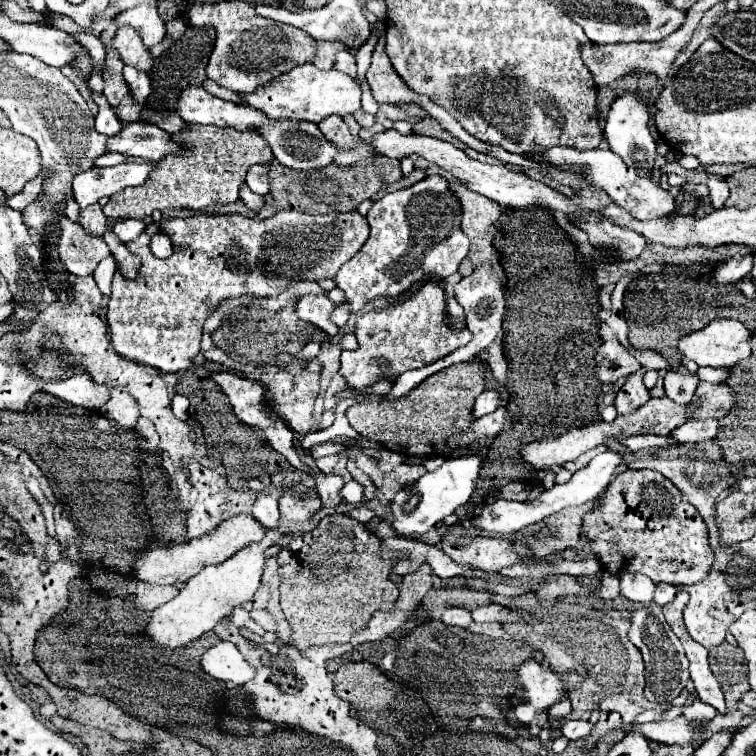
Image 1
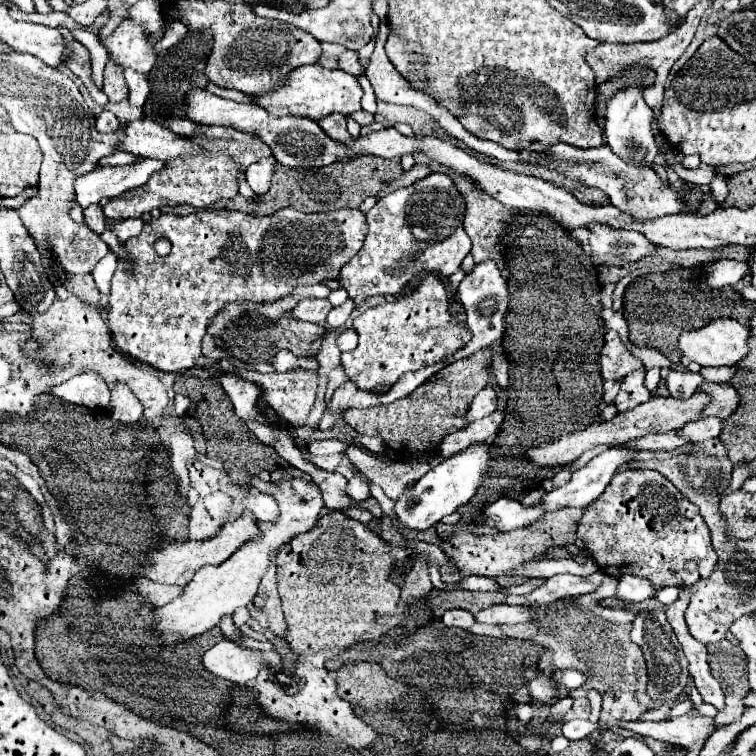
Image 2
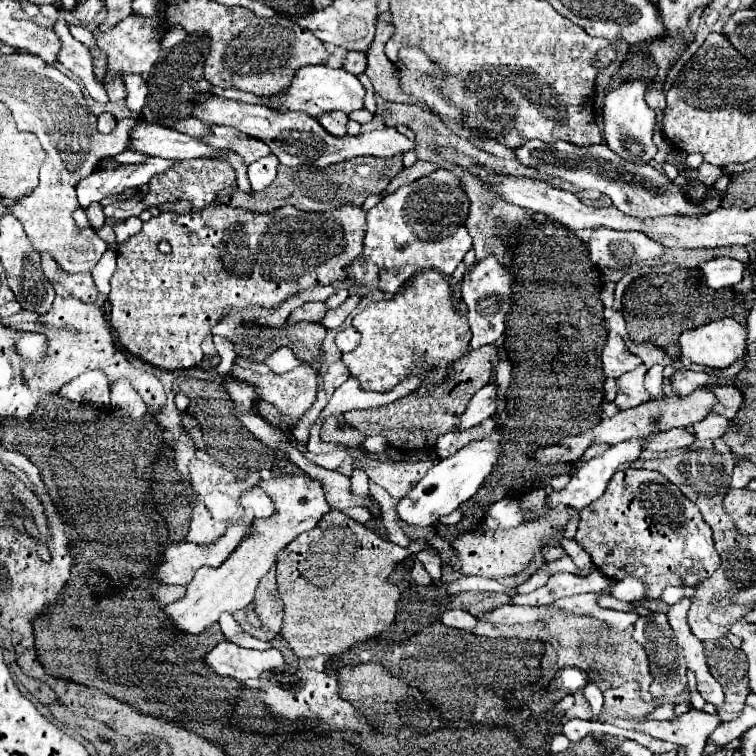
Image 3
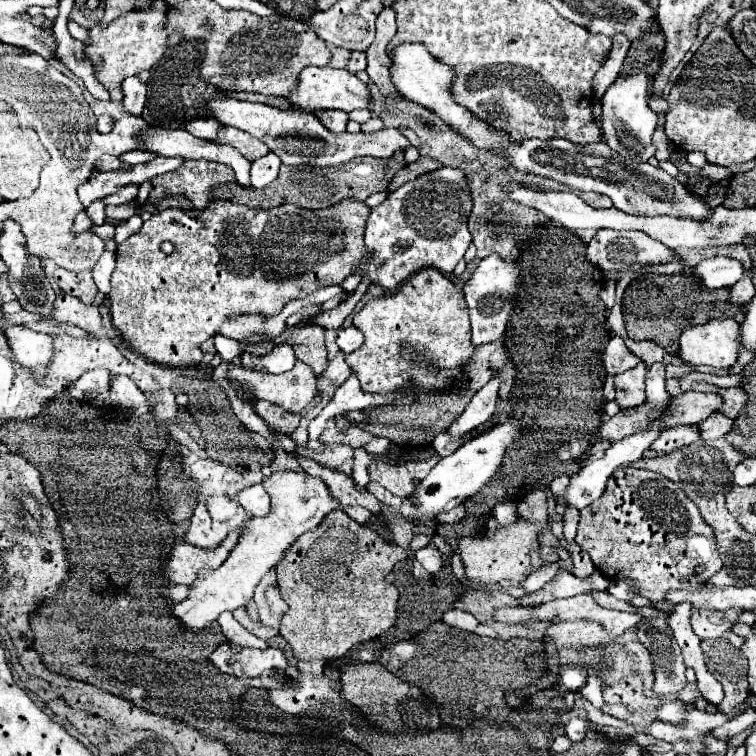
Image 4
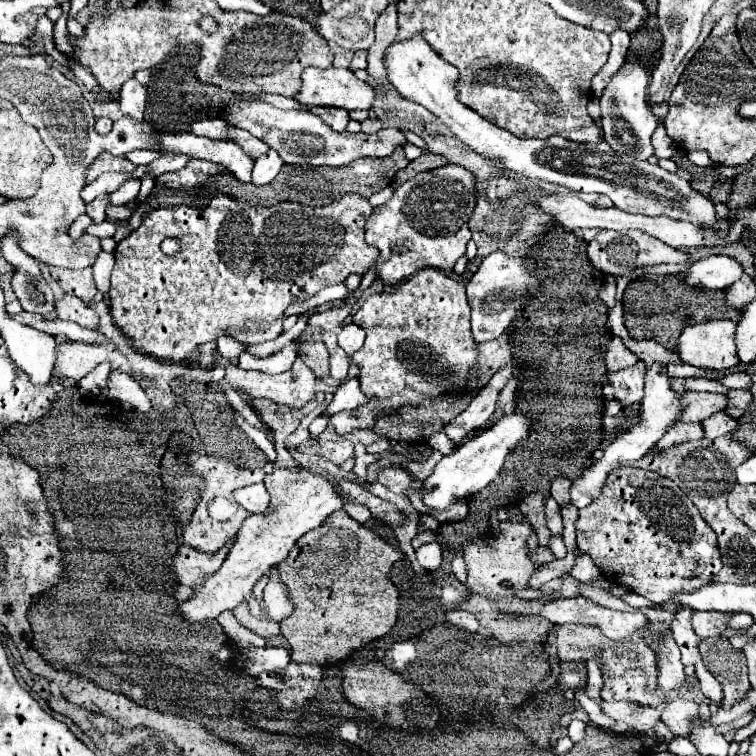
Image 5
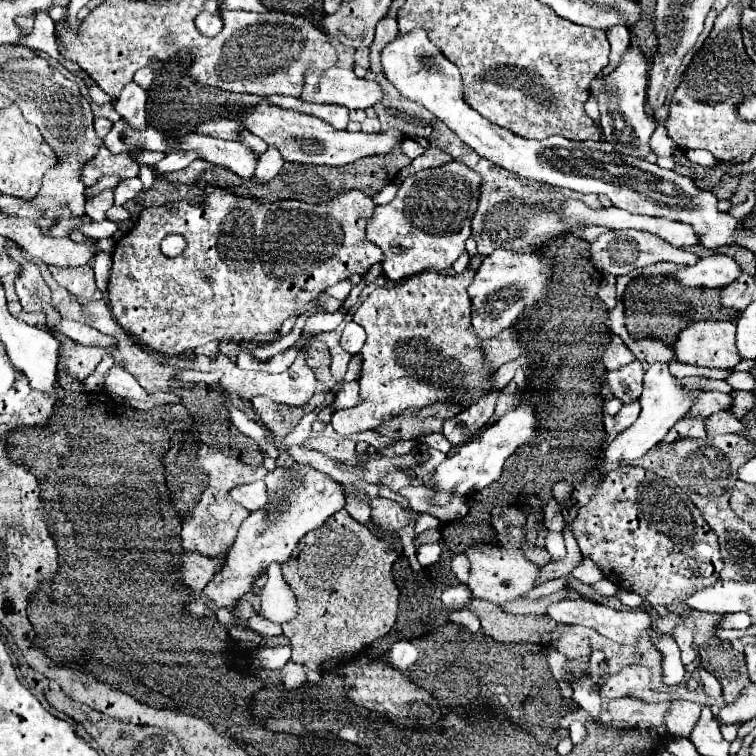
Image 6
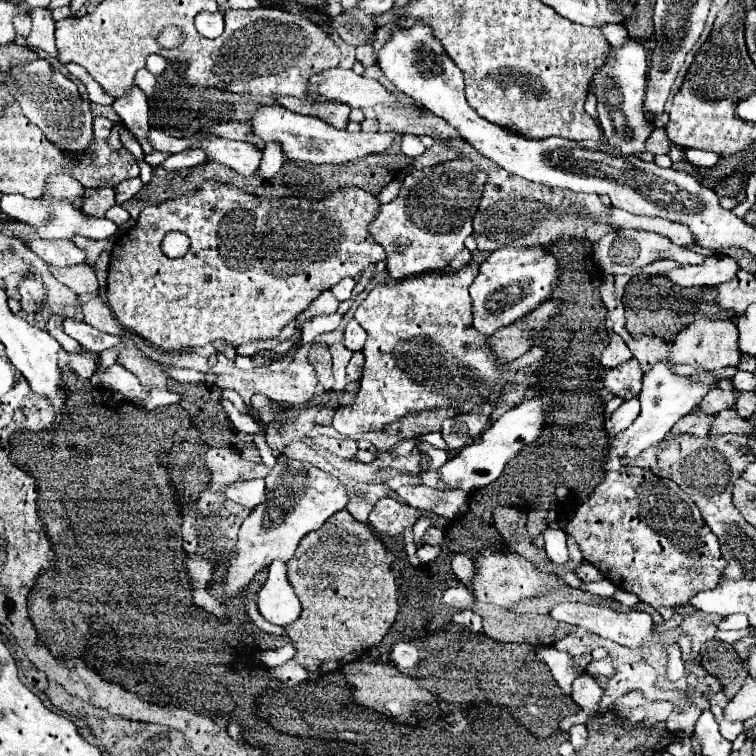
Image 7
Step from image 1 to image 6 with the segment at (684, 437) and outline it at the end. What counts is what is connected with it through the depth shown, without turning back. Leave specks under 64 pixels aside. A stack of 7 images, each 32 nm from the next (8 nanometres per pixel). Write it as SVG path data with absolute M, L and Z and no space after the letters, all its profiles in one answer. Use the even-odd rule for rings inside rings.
M726 410L726 412L718 412L708 420L708 436L718 436L718 434L726 434L726 432L742 432L744 424L742 420L738 420L734 416L734 412Z

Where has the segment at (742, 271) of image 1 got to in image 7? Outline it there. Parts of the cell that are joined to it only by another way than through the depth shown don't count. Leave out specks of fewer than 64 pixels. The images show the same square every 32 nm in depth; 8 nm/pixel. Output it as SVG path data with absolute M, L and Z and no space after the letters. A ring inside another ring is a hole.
M714 254L700 266L678 266L674 270L668 270L666 278L680 286L716 286L734 278L736 272L738 266L730 256Z

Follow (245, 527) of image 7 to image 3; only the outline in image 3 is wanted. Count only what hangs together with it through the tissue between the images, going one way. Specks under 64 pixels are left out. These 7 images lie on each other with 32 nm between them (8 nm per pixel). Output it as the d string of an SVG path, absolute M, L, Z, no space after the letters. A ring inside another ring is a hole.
M276 474L270 480L262 480L262 482L266 482L262 488L272 498L272 502L276 506L276 512L270 518L254 518L254 522L252 522L252 536L246 536L240 542L240 546L236 546L236 550L228 556L228 560L222 566L218 566L218 568L208 568L208 566L200 568L200 572L196 572L192 584L186 586L188 588L186 596L180 598L180 600L176 600L176 602L172 602L172 604L168 604L164 608L164 612L168 614L168 618L174 622L174 626L178 630L182 630L186 634L200 634L206 628L210 628L214 622L218 622L218 618L220 618L222 612L234 612L234 610L246 608L252 602L252 598L254 598L254 590L256 590L258 582L276 564L280 552L296 536L300 536L302 532L312 530L322 520L322 516L332 510L332 506L326 500L326 492L324 492L322 484L318 480L312 480L306 474Z

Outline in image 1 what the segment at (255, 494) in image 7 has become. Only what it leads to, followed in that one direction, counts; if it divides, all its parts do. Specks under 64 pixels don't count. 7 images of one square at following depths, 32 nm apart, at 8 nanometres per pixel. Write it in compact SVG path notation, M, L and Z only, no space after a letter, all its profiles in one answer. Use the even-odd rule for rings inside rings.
M258 494L254 500L254 518L266 526L276 526L278 524L278 504L272 496Z

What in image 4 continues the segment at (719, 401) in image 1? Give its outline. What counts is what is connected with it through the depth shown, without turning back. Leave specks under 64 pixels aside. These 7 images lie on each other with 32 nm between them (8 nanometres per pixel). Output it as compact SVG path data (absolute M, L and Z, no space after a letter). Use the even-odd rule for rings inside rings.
M726 388L726 390L722 390L722 396L724 396L724 404L720 406L720 412L724 416L736 420L740 410L748 404L748 394L742 388Z

